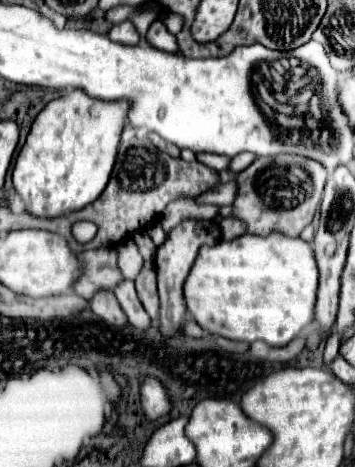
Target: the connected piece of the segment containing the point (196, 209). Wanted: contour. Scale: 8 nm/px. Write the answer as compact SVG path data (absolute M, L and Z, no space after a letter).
M180 198L180 202L172 202L172 206L166 206L160 224L168 234L184 220L212 220L216 212L218 206L192 206L192 198Z

